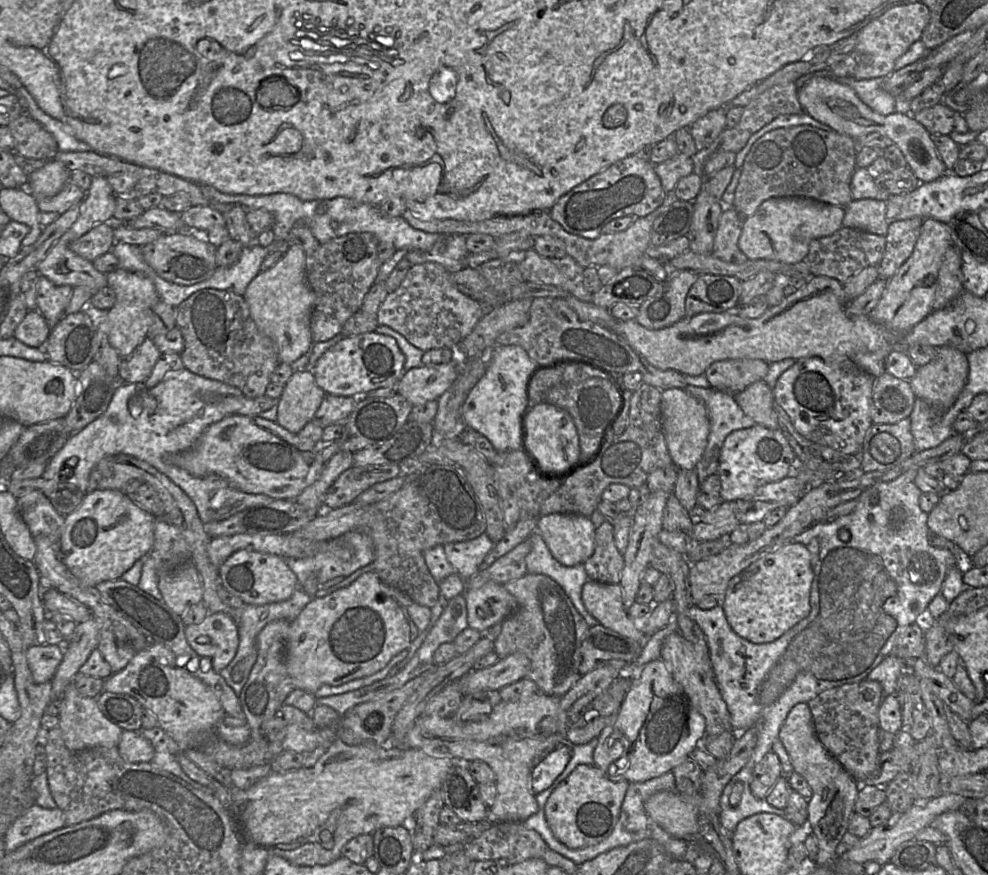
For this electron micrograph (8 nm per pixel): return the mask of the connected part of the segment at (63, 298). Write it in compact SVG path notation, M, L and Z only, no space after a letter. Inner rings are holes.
M40 276L37 286L36 310L38 310L50 327L55 326L65 315L73 287L58 285L44 276Z

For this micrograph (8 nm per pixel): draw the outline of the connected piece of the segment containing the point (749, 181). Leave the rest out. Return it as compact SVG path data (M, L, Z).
M805 124L774 129L760 137L745 157L733 208L749 217L764 201L775 197L804 197L845 207L853 200L851 180L855 170L852 137Z

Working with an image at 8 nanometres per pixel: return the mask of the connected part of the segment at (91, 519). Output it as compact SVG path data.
M93 490L85 493L80 506L65 516L59 539L64 564L84 585L96 587L103 581L119 579L140 558L147 556L154 543L156 517L137 505L131 496L121 490Z

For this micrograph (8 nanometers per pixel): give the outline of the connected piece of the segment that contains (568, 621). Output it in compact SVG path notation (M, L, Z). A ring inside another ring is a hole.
M527 573L503 586L516 598L518 609L502 622L494 652L500 659L514 653L524 654L530 661L526 678L536 683L538 691L561 698L581 677L581 645L590 626L562 587L546 575Z

